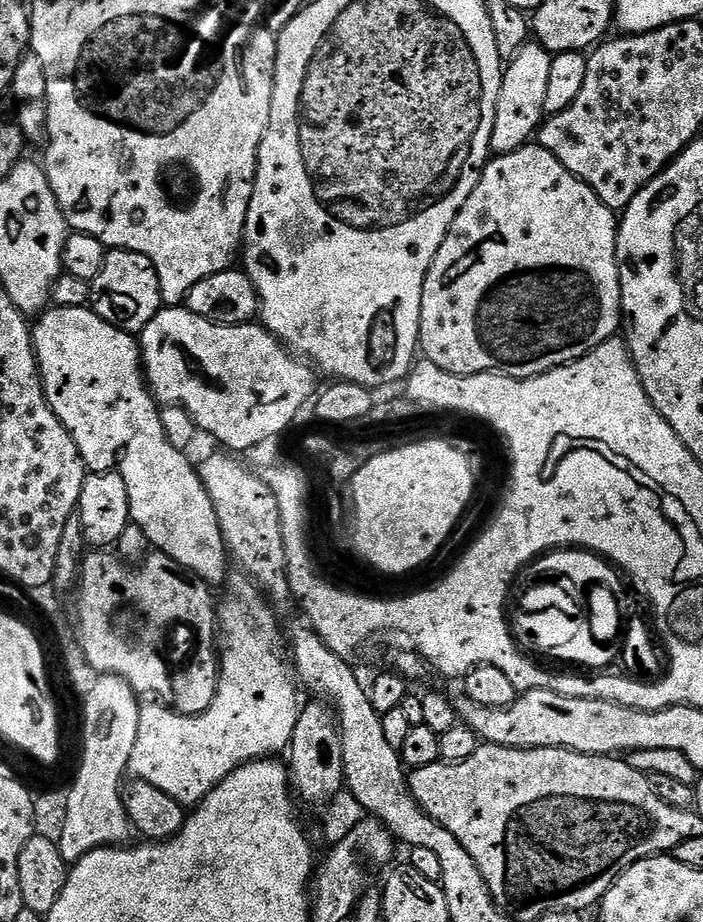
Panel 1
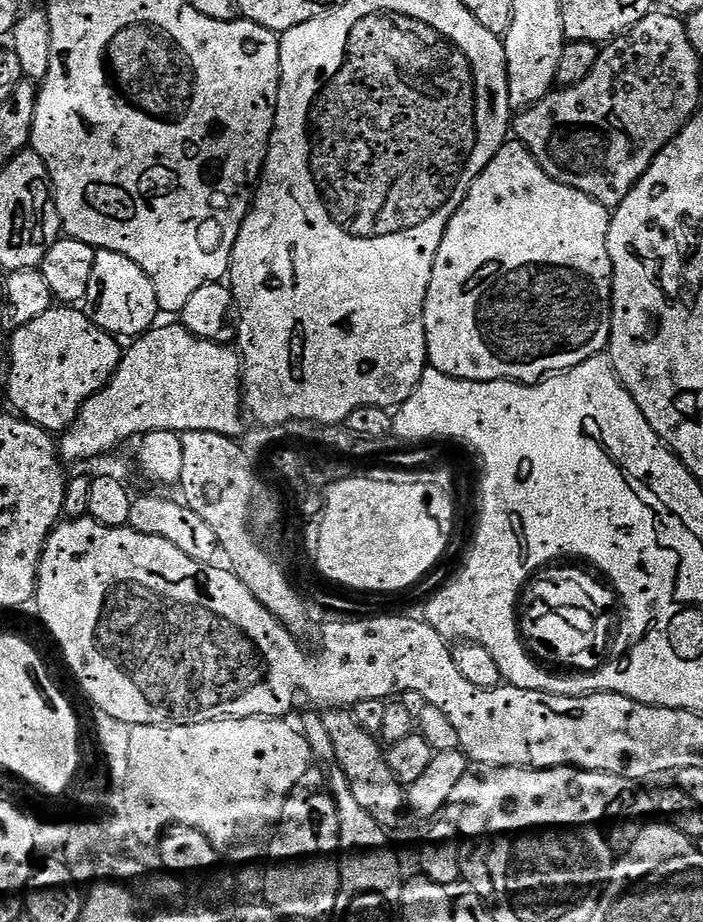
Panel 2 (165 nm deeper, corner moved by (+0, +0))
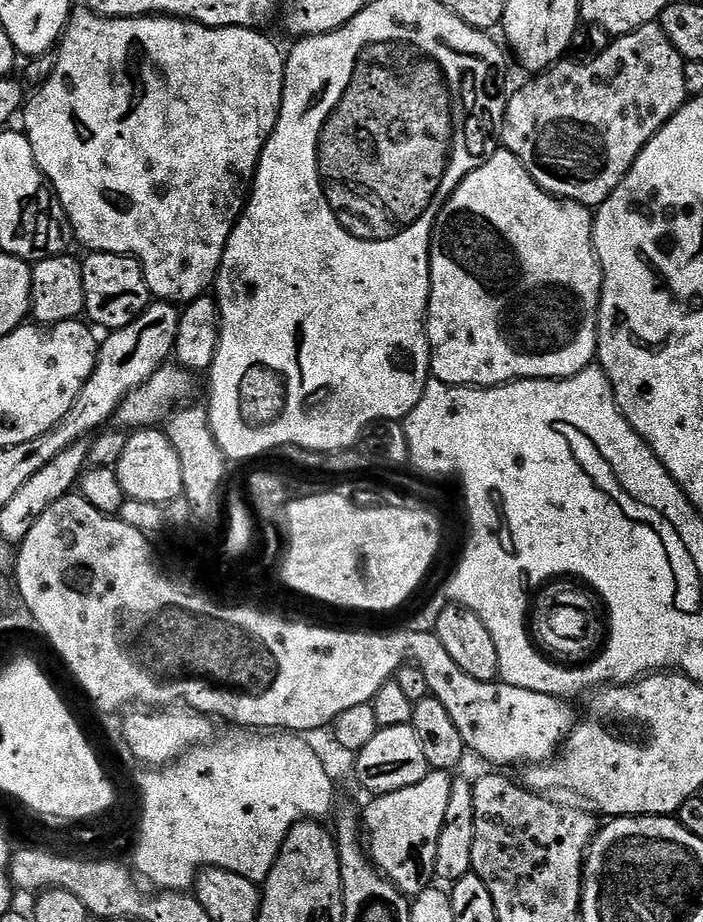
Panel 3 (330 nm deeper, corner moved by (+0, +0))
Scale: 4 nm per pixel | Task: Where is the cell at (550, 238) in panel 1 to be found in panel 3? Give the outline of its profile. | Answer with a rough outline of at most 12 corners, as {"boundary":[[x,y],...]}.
{"boundary":[[506,150],[432,228],[431,375],[597,359],[593,209]]}

